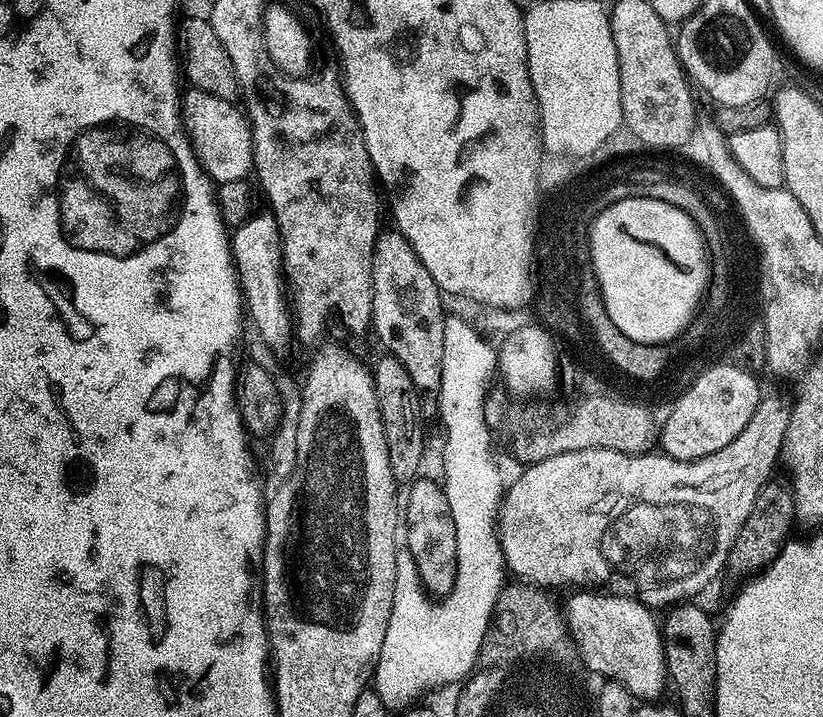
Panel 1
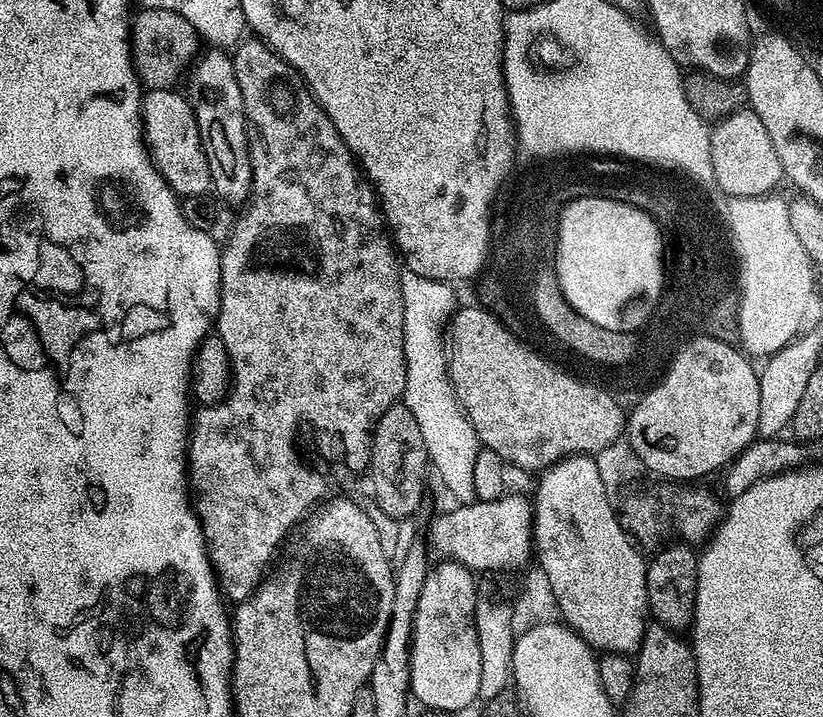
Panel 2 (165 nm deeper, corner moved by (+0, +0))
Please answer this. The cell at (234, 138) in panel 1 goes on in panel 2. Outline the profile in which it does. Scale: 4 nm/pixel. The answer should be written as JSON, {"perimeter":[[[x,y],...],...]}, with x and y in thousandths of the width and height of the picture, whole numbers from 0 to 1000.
{"perimeter":[[[207,123],[176,127],[173,134],[173,160],[175,194],[185,213],[185,225],[190,227],[199,252],[220,276],[249,272],[258,261],[255,232],[250,226],[245,192],[241,187],[241,170],[236,165],[227,132]]]}

